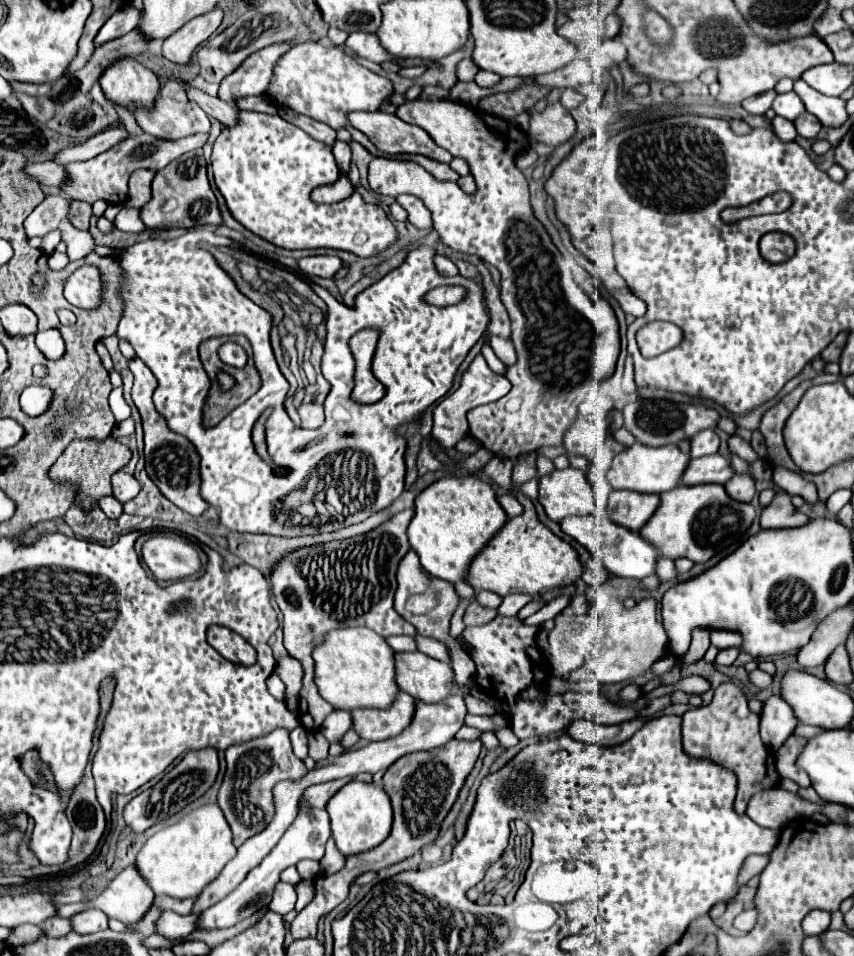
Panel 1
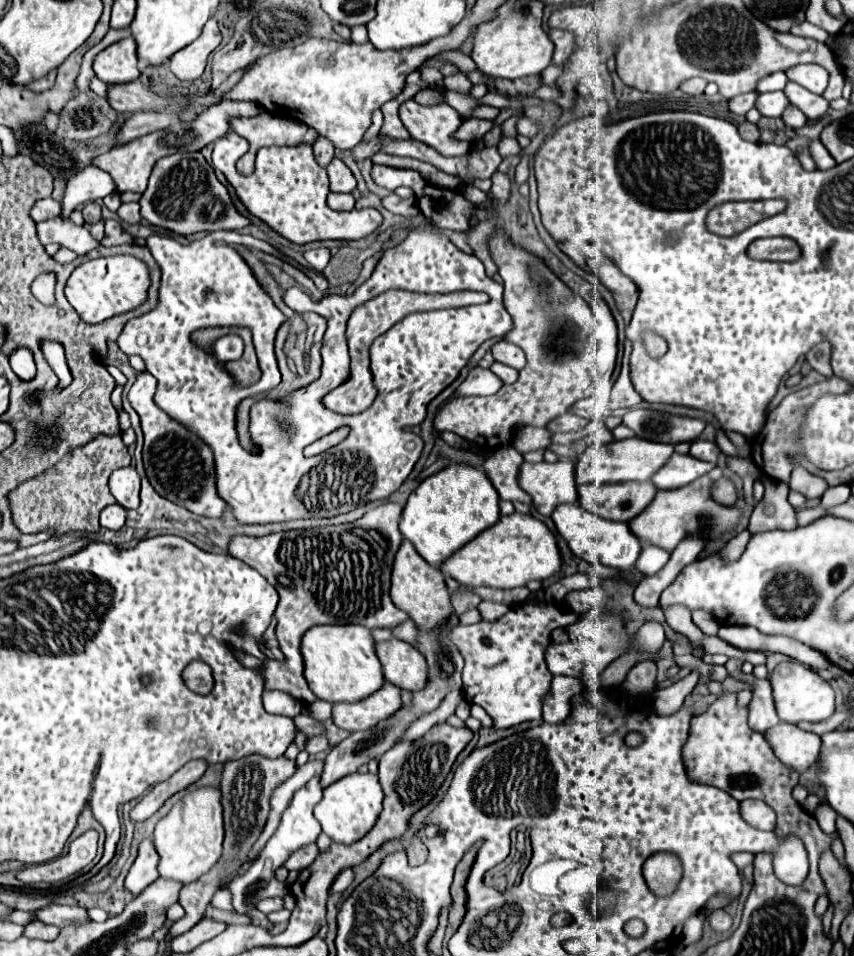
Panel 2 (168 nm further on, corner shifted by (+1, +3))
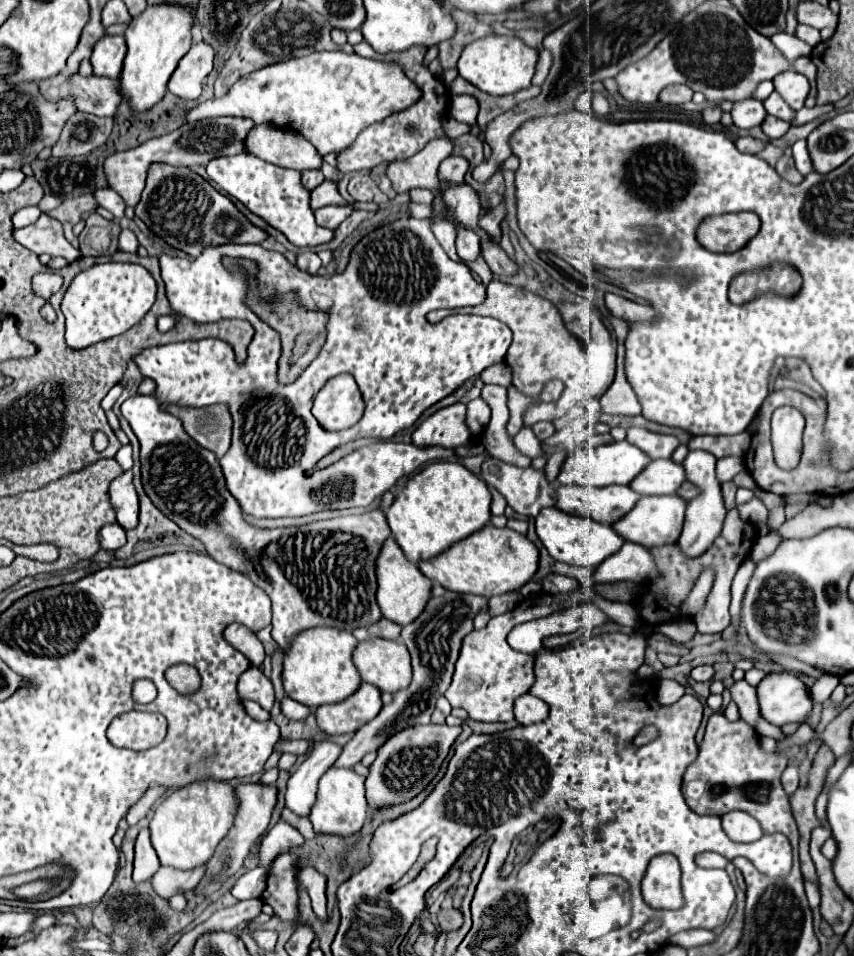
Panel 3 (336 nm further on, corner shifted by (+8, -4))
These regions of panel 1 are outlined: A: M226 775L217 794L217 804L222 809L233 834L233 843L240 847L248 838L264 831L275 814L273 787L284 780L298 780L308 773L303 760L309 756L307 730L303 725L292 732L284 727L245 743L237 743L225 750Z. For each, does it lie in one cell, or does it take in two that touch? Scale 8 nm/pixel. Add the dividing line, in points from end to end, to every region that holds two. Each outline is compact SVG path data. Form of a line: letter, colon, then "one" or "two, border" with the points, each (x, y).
A: two, border (290, 732), (289, 738), (293, 752), (302, 760)

